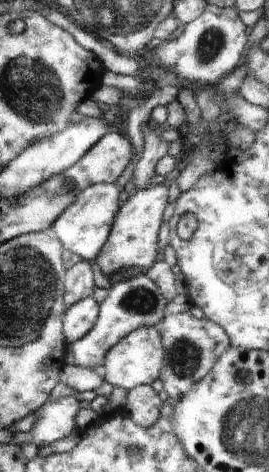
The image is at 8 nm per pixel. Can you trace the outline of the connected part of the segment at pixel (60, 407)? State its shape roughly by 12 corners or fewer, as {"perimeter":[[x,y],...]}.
{"perimeter":[[72,395],[50,398],[30,431],[34,444],[56,446],[70,435],[83,405]]}

